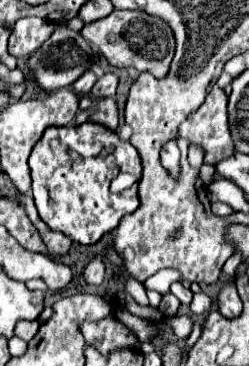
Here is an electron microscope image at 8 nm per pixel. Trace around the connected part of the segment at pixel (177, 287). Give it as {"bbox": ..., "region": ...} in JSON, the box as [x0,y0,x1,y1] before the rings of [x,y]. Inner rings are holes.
{"bbox":[170,281,192,305],"region":[[[180,281],[172,283],[170,293],[174,293],[174,295],[180,299],[180,303],[182,303],[182,305],[190,305],[190,301],[192,301],[192,291],[190,291],[190,289],[186,289]]]}

